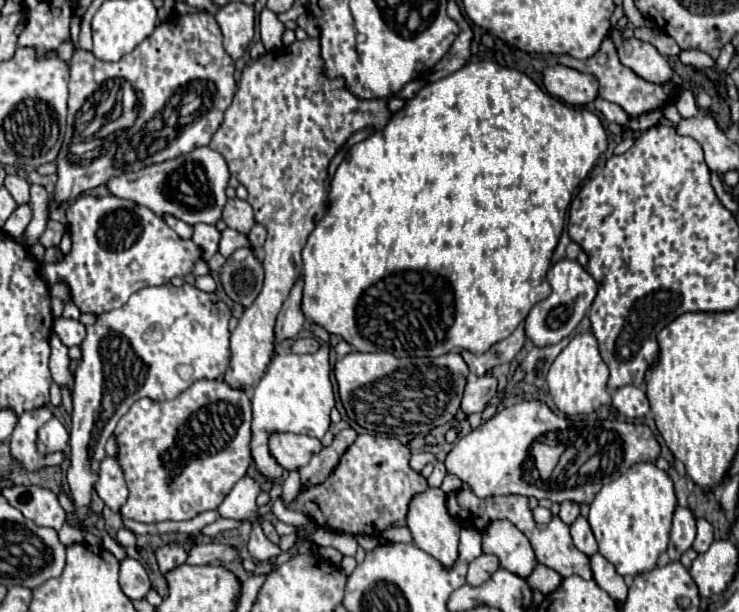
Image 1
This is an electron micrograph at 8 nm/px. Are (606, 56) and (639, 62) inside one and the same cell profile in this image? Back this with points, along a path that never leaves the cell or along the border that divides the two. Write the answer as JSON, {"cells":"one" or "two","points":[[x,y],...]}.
{"cells":"two","points":[[618,44],[617,53],[619,54],[620,62],[636,72],[638,76],[644,78],[644,80],[658,84],[667,84],[675,77]]}

